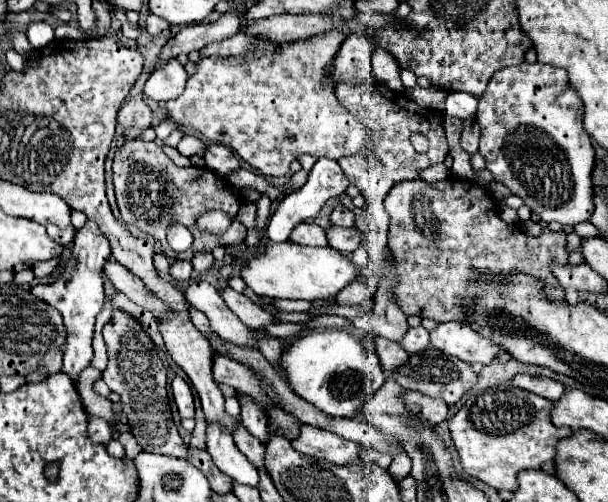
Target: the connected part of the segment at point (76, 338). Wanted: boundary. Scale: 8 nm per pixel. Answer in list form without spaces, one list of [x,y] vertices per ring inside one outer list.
[[[86,221],[86,225],[76,231],[76,237],[72,241],[72,251],[68,261],[64,263],[64,271],[60,273],[60,279],[56,279],[50,285],[34,285],[30,291],[50,307],[58,309],[64,327],[66,327],[66,343],[64,343],[64,367],[62,371],[76,381],[78,373],[90,365],[92,359],[92,335],[94,335],[94,321],[104,305],[104,287],[102,287],[102,267],[110,259],[110,243],[108,239],[98,231],[96,223]]]

